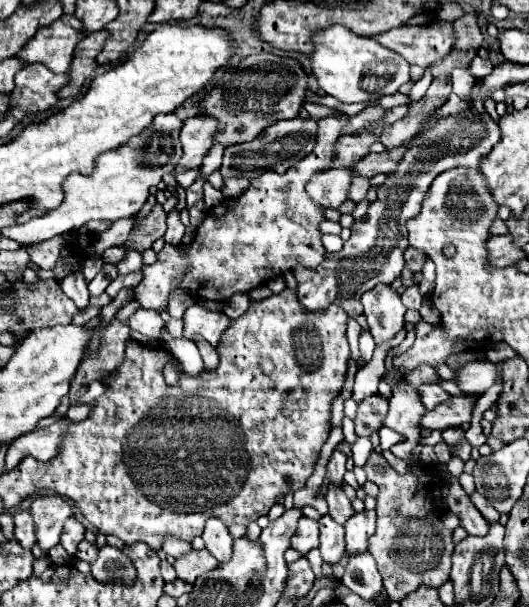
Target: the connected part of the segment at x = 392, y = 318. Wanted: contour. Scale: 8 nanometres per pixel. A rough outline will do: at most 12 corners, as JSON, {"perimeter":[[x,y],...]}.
{"perimeter":[[392,287],[364,293],[376,343],[404,327],[406,307]]}

